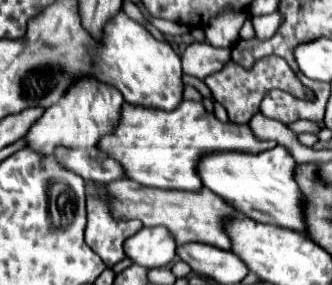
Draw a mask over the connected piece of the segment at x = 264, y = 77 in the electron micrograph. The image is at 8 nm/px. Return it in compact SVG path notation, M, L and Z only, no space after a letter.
M272 55L272 57L266 57L266 59L260 59L254 69L244 69L244 67L238 67L234 61L230 61L222 71L210 75L204 79L204 83L208 85L208 89L212 91L214 99L228 111L228 117L232 123L248 123L250 117L254 113L258 113L258 107L260 107L260 101L264 99L264 93L268 89L274 89L274 87L284 87L284 83L300 83L300 79L296 77L296 73L290 69L290 65Z

